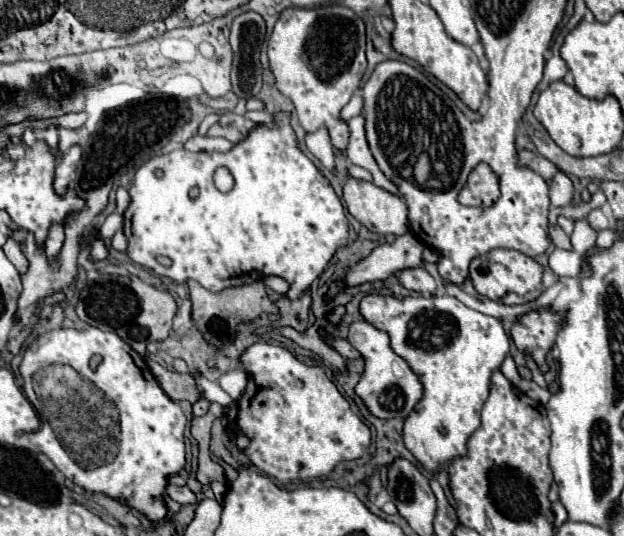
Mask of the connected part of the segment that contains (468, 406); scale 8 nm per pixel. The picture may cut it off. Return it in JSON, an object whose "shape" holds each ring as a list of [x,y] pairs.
{"shape":[[[366,295],[362,297],[360,301],[360,313],[364,317],[364,321],[372,323],[372,327],[388,333],[390,337],[390,347],[392,351],[396,351],[396,355],[400,355],[410,367],[412,371],[416,371],[416,377],[420,379],[422,387],[424,387],[424,393],[422,393],[422,399],[416,403],[416,407],[412,409],[412,413],[406,417],[404,421],[404,429],[402,429],[402,437],[404,437],[404,445],[406,449],[416,457],[416,461],[432,475],[438,475],[442,469],[448,467],[448,463],[456,457],[464,457],[468,453],[468,439],[470,435],[480,427],[480,411],[482,411],[482,405],[484,401],[488,399],[488,387],[490,387],[490,375],[494,369],[500,369],[502,365],[502,359],[510,353],[510,337],[506,335],[504,327],[500,325],[498,319],[494,317],[488,317],[488,315],[482,315],[466,305],[462,305],[456,297],[450,297],[450,295],[444,295],[444,297],[438,297],[438,295],[426,295],[426,297],[404,297],[404,299],[394,299],[394,297],[384,297],[384,295]]]}

